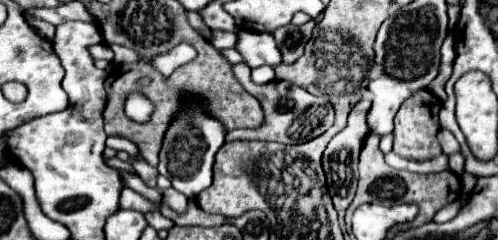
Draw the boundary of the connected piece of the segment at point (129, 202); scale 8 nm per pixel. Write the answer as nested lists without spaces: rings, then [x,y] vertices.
[[[123,188],[121,196],[119,196],[119,206],[121,208],[129,208],[129,210],[139,210],[139,212],[149,212],[155,210],[155,204],[151,204],[149,200],[145,200],[141,194],[137,194],[131,188]]]

